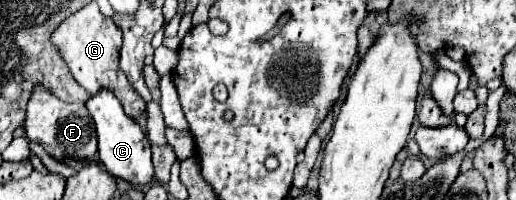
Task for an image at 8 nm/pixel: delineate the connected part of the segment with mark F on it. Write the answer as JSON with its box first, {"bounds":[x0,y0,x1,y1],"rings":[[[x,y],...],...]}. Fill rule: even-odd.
{"bounds":[24,86,96,158],"rings":[[[34,86],[34,92],[28,102],[28,114],[24,122],[28,140],[38,142],[50,156],[56,158],[92,158],[96,154],[96,134],[94,122],[90,120],[84,104],[66,104],[44,86]]]}

